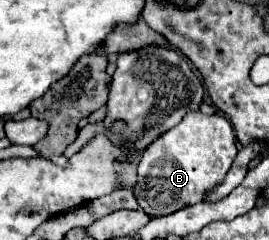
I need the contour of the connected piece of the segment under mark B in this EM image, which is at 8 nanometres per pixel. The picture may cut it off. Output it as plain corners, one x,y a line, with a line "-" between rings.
188,113
176,127
156,139
138,163
134,197
148,217
164,217
204,201
226,177
238,153
236,135
224,115

